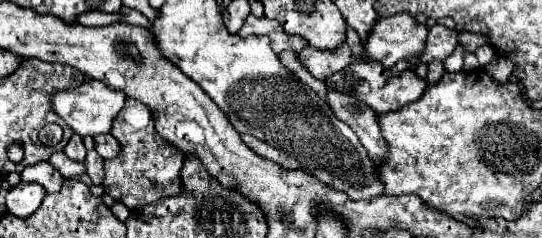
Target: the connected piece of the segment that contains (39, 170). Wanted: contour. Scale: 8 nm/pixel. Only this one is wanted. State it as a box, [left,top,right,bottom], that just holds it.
[21,161,61,193]

